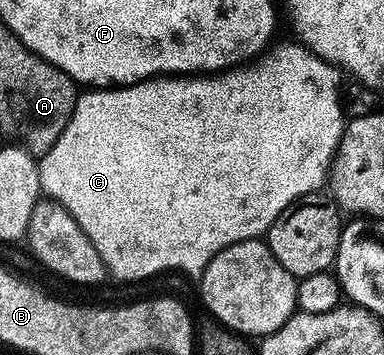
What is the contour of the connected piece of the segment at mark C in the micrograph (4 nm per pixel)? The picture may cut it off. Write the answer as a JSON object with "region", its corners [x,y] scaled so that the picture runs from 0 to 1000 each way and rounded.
{"region":[[[719,121],[672,163],[609,192],[557,208],[424,208],[411,220],[370,225],[266,254],[227,254],[195,285],[195,307],[148,400],[99,454],[102,527],[130,561],[143,563],[211,637],[237,673],[253,715],[268,732],[271,758],[310,789],[372,789],[404,777],[432,755],[469,755],[477,766],[526,772],[544,738],[576,704],[617,682],[682,668],[706,628],[786,552],[828,544],[854,515],[862,454],[883,392],[893,386],[898,318],[888,290],[888,203],[875,183],[820,155],[786,121]]]}

